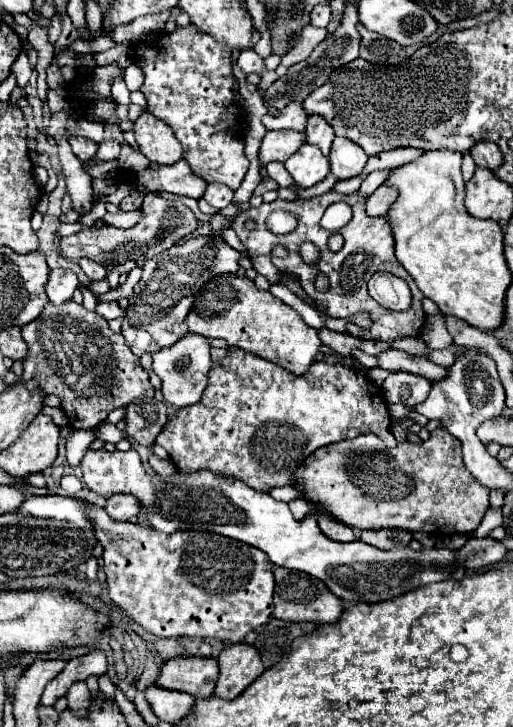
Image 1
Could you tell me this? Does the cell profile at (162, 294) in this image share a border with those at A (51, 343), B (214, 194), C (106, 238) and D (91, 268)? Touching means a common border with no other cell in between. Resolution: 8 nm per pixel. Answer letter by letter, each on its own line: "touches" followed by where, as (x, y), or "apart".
A: touches (128, 347)
B: apart
C: touches (169, 248)
D: apart

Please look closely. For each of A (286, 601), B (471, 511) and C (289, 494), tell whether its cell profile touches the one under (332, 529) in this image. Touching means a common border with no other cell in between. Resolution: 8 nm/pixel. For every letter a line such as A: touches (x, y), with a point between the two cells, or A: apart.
A: apart
B: touches (335, 519)
C: apart

